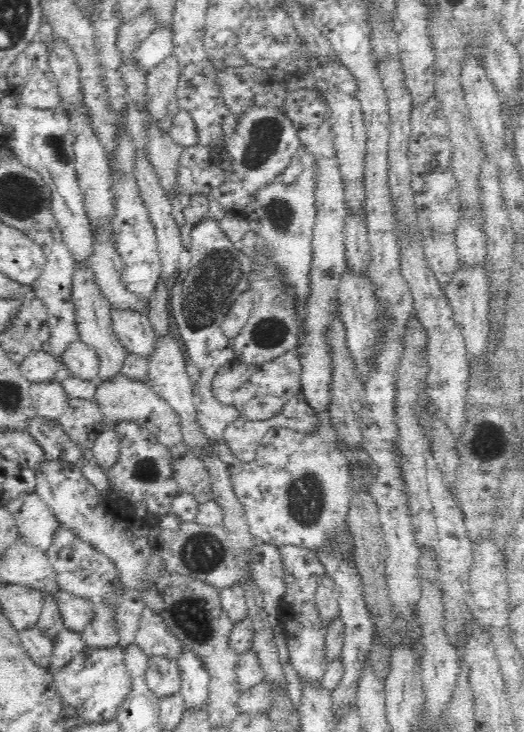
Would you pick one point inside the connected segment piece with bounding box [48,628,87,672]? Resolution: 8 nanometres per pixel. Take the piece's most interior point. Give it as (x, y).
(68, 644)

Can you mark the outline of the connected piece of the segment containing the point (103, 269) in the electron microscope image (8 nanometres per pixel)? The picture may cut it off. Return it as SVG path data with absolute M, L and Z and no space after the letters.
M106 229L93 230L92 248L90 265L103 296L116 309L134 310L146 315L149 304L142 297L138 297L138 294L130 292L121 281L125 264L120 253L112 245Z

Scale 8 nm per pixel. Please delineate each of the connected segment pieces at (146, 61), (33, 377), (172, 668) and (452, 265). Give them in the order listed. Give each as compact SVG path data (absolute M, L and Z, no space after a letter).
M158 26L146 40L140 42L135 52L135 59L141 68L150 72L170 57L172 50L174 50L174 44L172 44L170 28Z
M38 350L27 354L19 365L21 373L31 382L55 380L61 364L50 350Z
M162 656L149 657L147 685L158 698L178 693L181 687L181 676L177 660Z
M440 234L434 238L430 236L424 240L423 247L425 259L433 270L438 284L444 289L460 266L454 234L450 234L450 236Z

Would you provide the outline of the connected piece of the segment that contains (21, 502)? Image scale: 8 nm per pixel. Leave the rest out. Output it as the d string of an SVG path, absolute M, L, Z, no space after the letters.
M36 491L8 501L5 508L13 515L24 543L44 551L52 546L61 524Z

